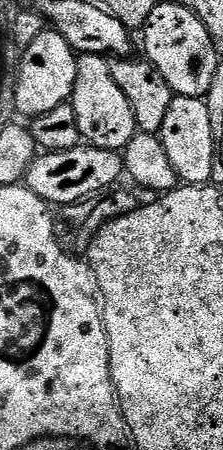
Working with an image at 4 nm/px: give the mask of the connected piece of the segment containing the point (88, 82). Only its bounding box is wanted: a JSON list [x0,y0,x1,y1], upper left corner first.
[70,55,138,152]

